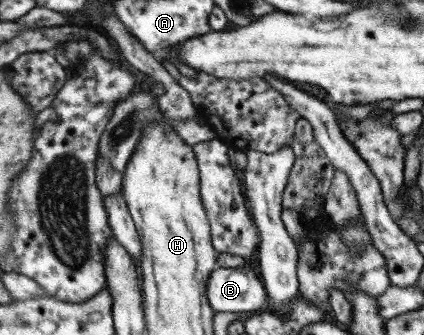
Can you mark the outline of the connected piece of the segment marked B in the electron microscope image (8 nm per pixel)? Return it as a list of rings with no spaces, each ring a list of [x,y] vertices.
[[[217,267],[209,274],[205,295],[215,312],[258,312],[268,294],[251,267]]]

